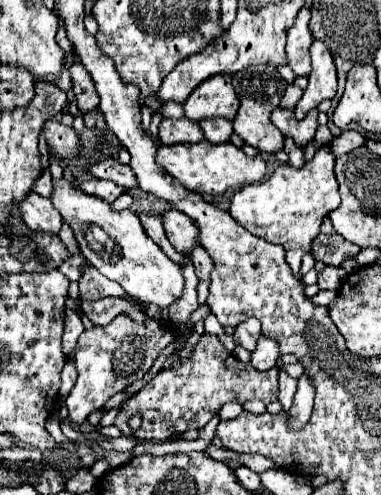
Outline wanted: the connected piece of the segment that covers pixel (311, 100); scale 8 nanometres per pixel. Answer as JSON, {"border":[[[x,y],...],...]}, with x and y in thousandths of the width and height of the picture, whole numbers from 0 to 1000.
{"border":[[[822,83],[816,123],[822,123],[822,143],[811,152],[811,172],[774,216],[780,240],[795,240],[843,204],[874,200],[885,184],[885,143],[874,131],[874,115],[848,83]]]}

